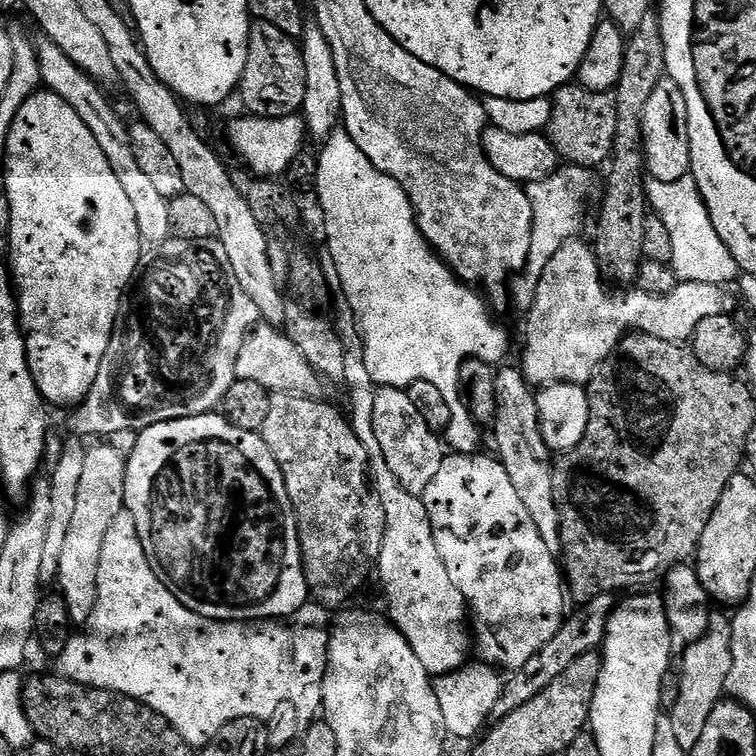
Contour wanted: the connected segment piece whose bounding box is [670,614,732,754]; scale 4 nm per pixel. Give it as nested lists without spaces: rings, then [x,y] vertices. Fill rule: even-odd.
[[[712,614],[705,635],[689,643],[684,649],[684,657],[678,665],[680,689],[678,698],[670,709],[670,716],[672,736],[684,754],[688,754],[694,746],[698,746],[698,738],[702,738],[702,730],[710,719],[710,710],[714,710],[716,703],[725,695],[726,674],[730,674],[732,665],[732,626],[729,617]]]

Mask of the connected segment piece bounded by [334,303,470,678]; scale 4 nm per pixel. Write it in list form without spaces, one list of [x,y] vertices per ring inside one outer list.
[[[346,303],[339,305],[336,312],[334,327],[340,336],[344,347],[344,379],[343,383],[348,384],[348,394],[352,398],[352,412],[350,411],[350,423],[358,434],[362,446],[368,455],[368,466],[372,487],[382,502],[382,510],[386,514],[386,530],[382,542],[381,557],[388,556],[388,612],[392,624],[405,636],[406,642],[410,644],[411,650],[418,656],[422,666],[428,671],[432,678],[444,676],[448,672],[457,671],[469,663],[468,648],[470,652],[470,613],[464,603],[462,590],[454,586],[450,574],[446,570],[446,562],[438,554],[438,546],[432,537],[430,518],[426,514],[426,506],[421,497],[402,490],[402,486],[394,474],[390,474],[390,466],[386,466],[386,458],[382,458],[382,450],[378,447],[378,438],[374,438],[374,394],[378,385],[370,378],[366,371],[366,358],[364,347],[360,341],[360,332],[356,328],[356,319]]]

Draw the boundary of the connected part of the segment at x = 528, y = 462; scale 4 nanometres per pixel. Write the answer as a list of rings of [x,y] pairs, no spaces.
[[[519,367],[495,369],[496,381],[496,418],[490,425],[492,436],[496,439],[496,452],[500,465],[510,477],[514,491],[522,506],[526,506],[530,518],[534,518],[534,526],[538,526],[538,534],[542,534],[542,542],[546,542],[546,550],[556,554],[560,551],[560,519],[556,503],[552,497],[552,465],[554,454],[542,442],[540,423],[538,422],[538,406],[533,385],[524,378]]]

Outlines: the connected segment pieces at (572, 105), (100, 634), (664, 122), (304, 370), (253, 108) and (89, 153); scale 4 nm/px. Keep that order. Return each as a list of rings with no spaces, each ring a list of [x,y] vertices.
[[[579,83],[565,84],[551,97],[552,113],[546,129],[546,135],[554,146],[557,157],[561,161],[577,168],[596,170],[599,164],[607,165],[612,155],[614,146],[615,127],[618,124],[618,110],[616,109],[616,97],[612,92],[595,92],[581,88]]]
[[[125,510],[118,514],[118,518],[114,518],[114,522],[110,526],[110,534],[106,534],[106,542],[102,542],[102,562],[98,562],[98,602],[94,602],[94,614],[90,614],[86,630],[77,631],[71,637],[65,652],[59,656],[58,672],[68,680],[85,684],[91,688],[120,692],[123,696],[129,696],[150,706],[150,710],[162,714],[162,718],[166,718],[166,722],[170,722],[170,726],[174,726],[174,730],[178,730],[178,734],[182,734],[182,738],[193,750],[199,750],[208,745],[210,738],[214,738],[214,734],[218,734],[218,730],[222,730],[222,726],[226,726],[226,722],[234,722],[238,718],[254,718],[267,722],[270,714],[274,714],[274,710],[278,710],[278,706],[283,704],[292,704],[294,710],[298,710],[301,721],[311,721],[315,717],[312,715],[315,712],[317,714],[323,702],[323,678],[329,627],[329,613],[321,604],[315,602],[304,604],[293,616],[263,622],[211,620],[202,614],[194,614],[194,610],[182,606],[182,602],[178,602],[178,598],[174,598],[174,594],[170,594],[170,590],[166,590],[166,586],[162,586],[158,574],[154,574],[154,570],[146,558],[146,550],[142,550],[142,538],[138,538],[138,526],[134,526],[134,514]]]
[[[663,78],[655,86],[643,112],[641,130],[645,169],[651,179],[660,182],[676,182],[689,175],[692,159],[690,158],[686,98],[682,90],[678,90],[676,82]]]
[[[259,323],[249,332],[248,337],[244,339],[238,360],[236,362],[237,380],[249,380],[258,382],[267,392],[285,392],[295,396],[319,397],[321,377],[316,372],[306,358],[302,358],[302,350],[294,346],[294,342],[279,327]]]
[[[256,20],[248,30],[244,50],[246,70],[242,70],[238,97],[248,107],[245,109],[254,116],[282,118],[297,115],[303,109],[306,98],[303,47],[298,43],[297,37],[282,34],[282,30],[278,30],[278,26],[270,26],[270,22]]]
[[[37,90],[26,102],[22,102],[22,110],[14,114],[14,122],[10,126],[10,134],[6,142],[6,154],[2,157],[4,164],[3,191],[10,202],[10,275],[16,293],[16,307],[20,309],[20,326],[24,329],[24,345],[28,351],[30,374],[40,391],[40,397],[49,405],[57,404],[60,408],[71,409],[79,406],[90,394],[90,386],[94,386],[94,378],[98,378],[98,366],[102,366],[102,358],[106,358],[106,350],[110,346],[110,338],[116,329],[116,319],[120,313],[120,304],[124,293],[132,282],[136,267],[142,255],[142,237],[138,230],[138,218],[134,218],[134,206],[122,190],[122,182],[118,182],[118,174],[110,170],[110,162],[106,154],[102,154],[102,146],[98,146],[98,138],[90,134],[86,122],[78,118],[78,114],[70,107],[70,102],[62,102],[58,94],[47,90]]]

